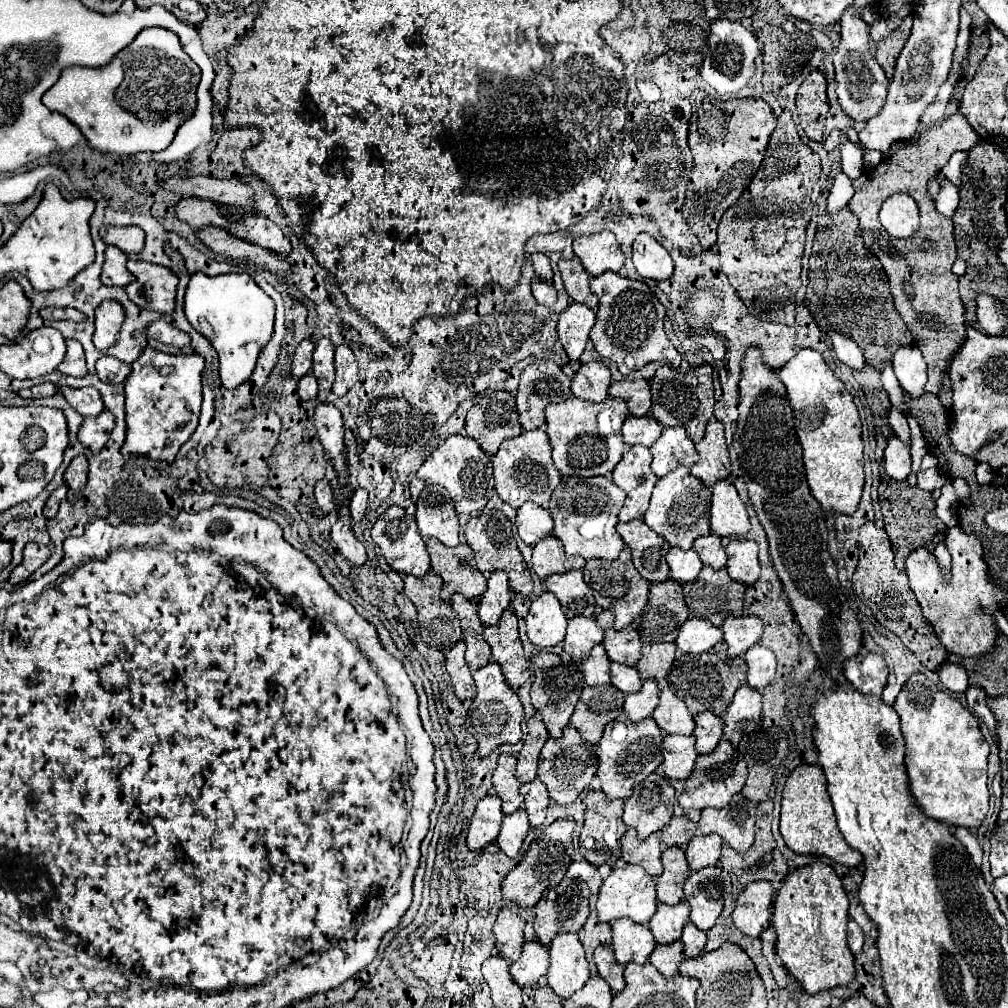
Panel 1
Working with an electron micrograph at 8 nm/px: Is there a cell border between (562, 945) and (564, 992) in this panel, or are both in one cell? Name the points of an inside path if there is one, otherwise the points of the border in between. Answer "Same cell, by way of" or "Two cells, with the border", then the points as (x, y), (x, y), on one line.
Same cell, by way of (567, 969)

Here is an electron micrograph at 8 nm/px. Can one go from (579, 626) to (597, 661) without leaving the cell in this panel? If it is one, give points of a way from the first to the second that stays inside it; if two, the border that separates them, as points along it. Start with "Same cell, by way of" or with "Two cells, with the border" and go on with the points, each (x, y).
Two cells, with the border (581, 664), (585, 660), (587, 660), (589, 654), (591, 653), (591, 650), (596, 645), (602, 643)

